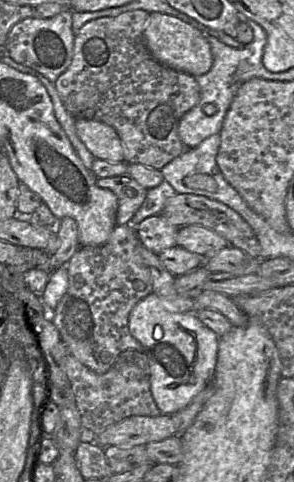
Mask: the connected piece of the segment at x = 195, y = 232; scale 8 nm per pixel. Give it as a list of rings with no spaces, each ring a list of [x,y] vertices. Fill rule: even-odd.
[[[185,225],[178,228],[176,246],[209,257],[230,244],[216,232],[199,225]]]

